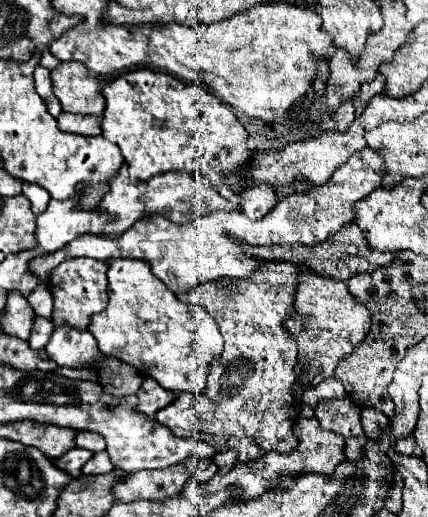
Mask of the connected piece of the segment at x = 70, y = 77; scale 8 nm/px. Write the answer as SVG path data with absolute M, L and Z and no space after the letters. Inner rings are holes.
M78 62L58 64L52 72L52 90L62 102L64 112L72 114L102 114L104 98L100 82Z

